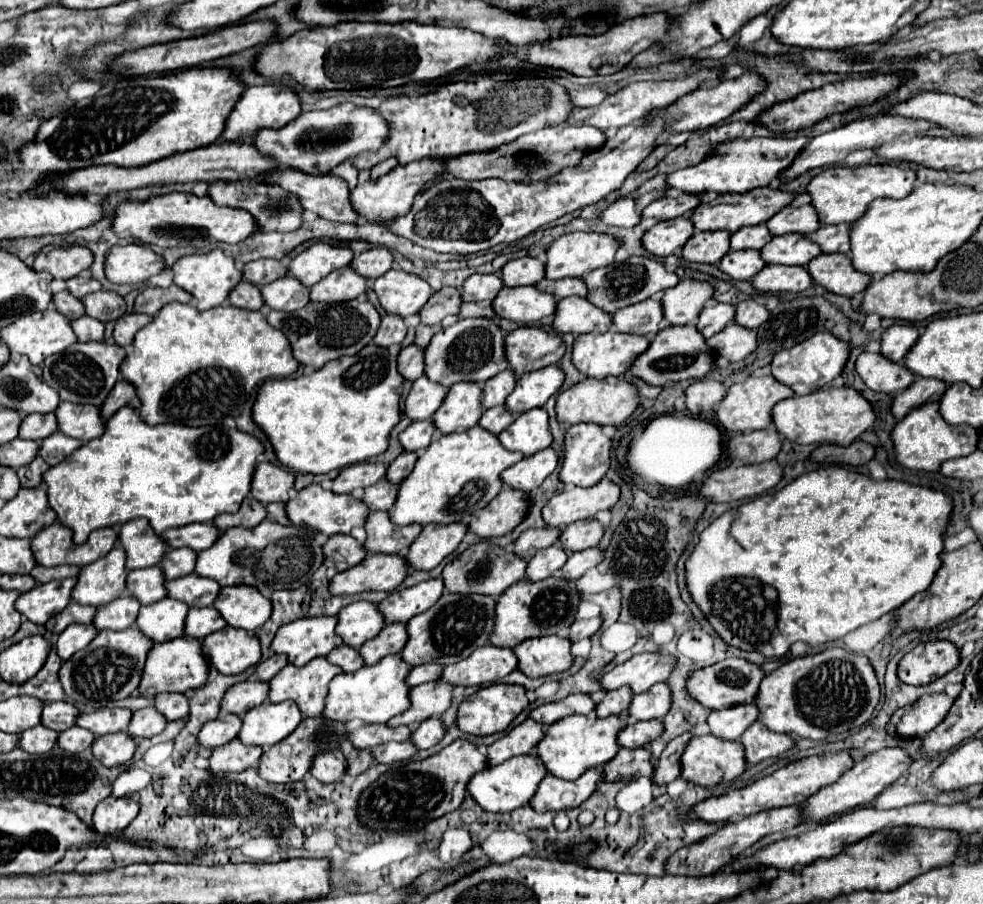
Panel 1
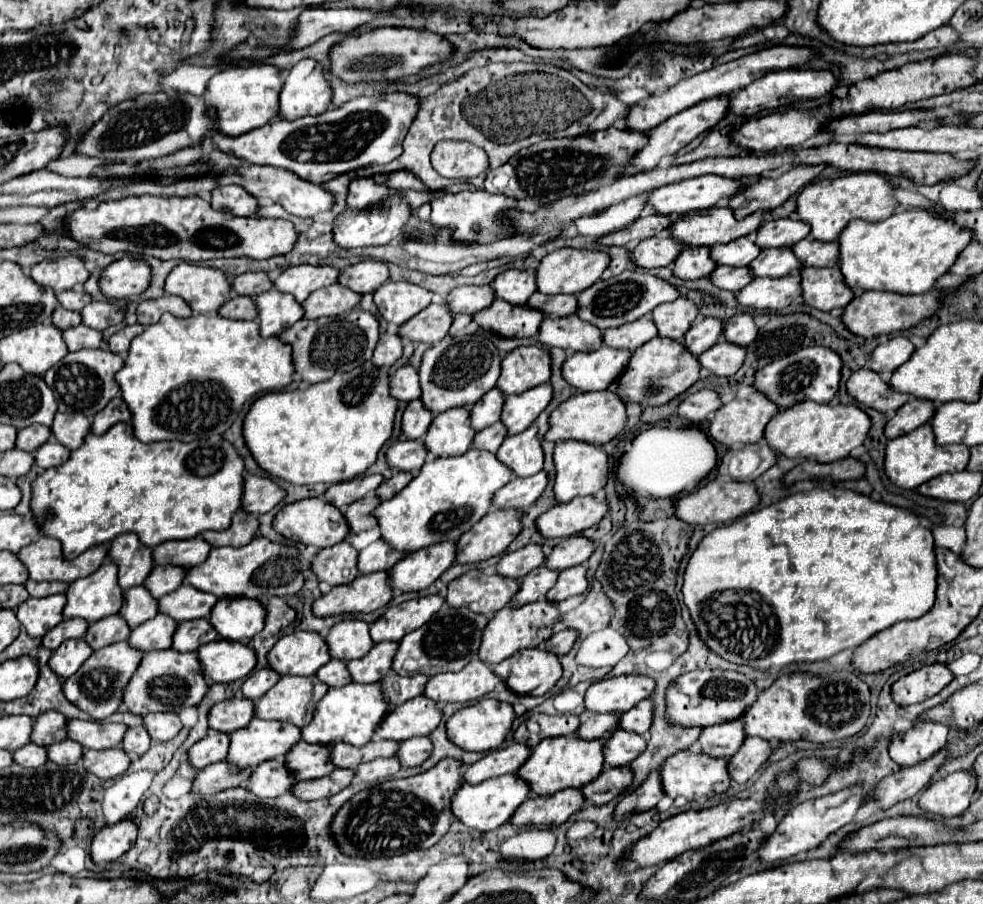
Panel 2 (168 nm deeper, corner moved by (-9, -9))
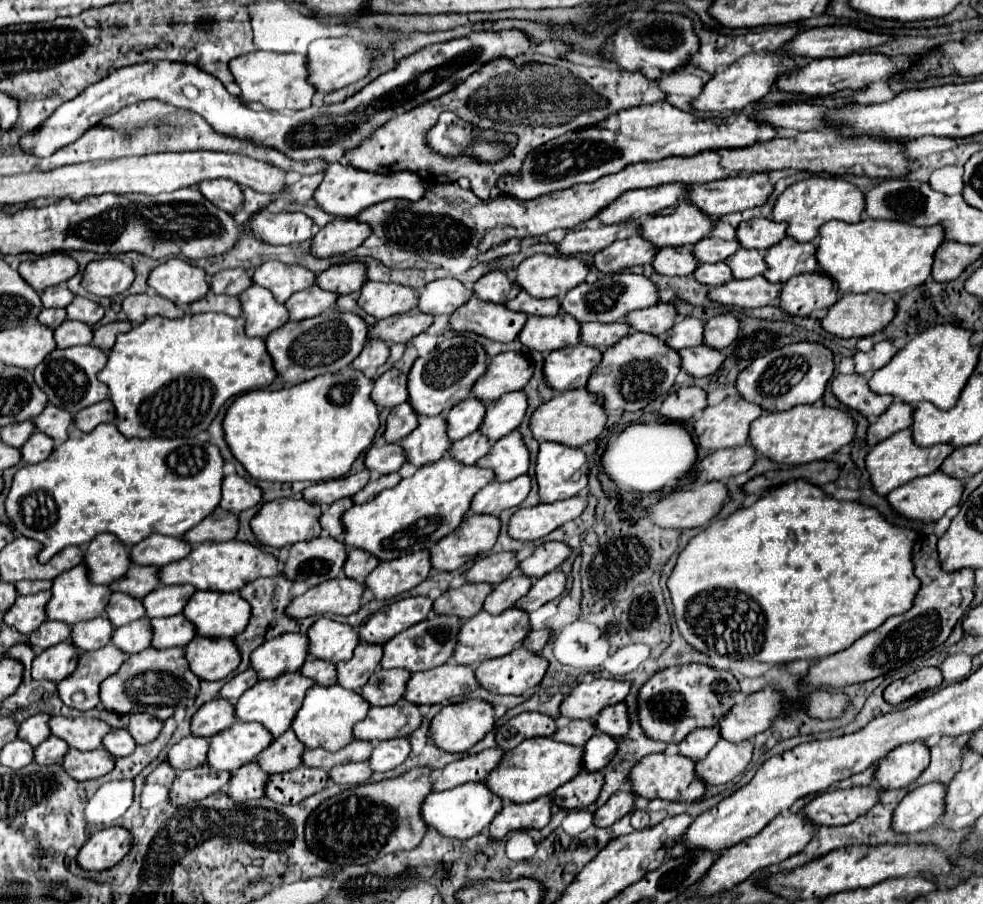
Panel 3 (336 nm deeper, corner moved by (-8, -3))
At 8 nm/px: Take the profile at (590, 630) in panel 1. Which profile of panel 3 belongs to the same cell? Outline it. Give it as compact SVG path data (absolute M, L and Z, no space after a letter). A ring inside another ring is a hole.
M549 628L533 630L533 632L529 632L529 636L523 640L523 646L525 646L527 650L531 650L531 652L541 652L541 650L549 644L551 638L553 638L553 630L549 630Z

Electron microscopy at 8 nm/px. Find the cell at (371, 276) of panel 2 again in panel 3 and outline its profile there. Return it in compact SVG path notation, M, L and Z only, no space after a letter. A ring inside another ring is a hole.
M361 260L333 264L325 272L317 274L317 284L321 288L339 294L357 292L365 282L367 282L367 264Z

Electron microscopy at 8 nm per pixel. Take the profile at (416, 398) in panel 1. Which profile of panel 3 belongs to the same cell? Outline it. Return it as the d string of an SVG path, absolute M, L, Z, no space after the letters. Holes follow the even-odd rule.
M399 404L391 410L387 416L387 428L385 428L385 440L387 442L401 442L405 436L409 436L419 424L417 412L413 412L411 404Z

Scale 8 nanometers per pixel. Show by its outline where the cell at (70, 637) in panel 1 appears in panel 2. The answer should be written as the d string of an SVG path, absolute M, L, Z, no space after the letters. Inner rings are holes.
M84 638L80 640L66 640L60 648L56 648L48 660L48 666L58 674L60 678L70 678L78 672L78 668L90 658L92 648L86 644Z

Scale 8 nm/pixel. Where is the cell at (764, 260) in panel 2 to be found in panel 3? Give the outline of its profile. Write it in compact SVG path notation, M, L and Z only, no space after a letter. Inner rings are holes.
M739 248L733 256L729 256L729 260L725 260L725 264L731 268L733 278L739 278L739 280L759 276L767 270L765 252L747 250L747 248Z

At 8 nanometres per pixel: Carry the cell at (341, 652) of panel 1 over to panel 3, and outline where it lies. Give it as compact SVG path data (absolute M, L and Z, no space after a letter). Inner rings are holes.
M311 656L311 658L307 658L307 662L303 664L303 668L299 672L313 678L319 686L337 684L337 666L329 660L321 660L321 658Z

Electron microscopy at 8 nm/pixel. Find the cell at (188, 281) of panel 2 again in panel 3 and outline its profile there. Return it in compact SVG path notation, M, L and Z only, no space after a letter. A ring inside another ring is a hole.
M181 258L159 264L149 276L149 286L177 306L193 304L211 290L205 270L191 266Z

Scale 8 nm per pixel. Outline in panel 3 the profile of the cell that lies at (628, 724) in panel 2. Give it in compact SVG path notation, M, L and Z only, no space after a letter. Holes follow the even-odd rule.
M621 702L621 704L615 704L611 708L601 710L595 724L597 724L597 730L601 730L609 736L615 736L615 738L625 736L625 732L629 732L629 724L631 724L627 704Z

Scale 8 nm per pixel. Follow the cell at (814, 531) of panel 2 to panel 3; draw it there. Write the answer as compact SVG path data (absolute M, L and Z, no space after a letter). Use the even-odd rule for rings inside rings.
M791 480L783 486L777 486L763 494L755 504L749 508L739 508L729 518L713 520L701 534L693 536L685 550L679 554L675 570L667 582L671 590L671 600L675 606L675 620L679 626L681 636L697 650L703 652L709 658L729 658L729 660L759 660L765 664L785 664L799 658L825 658L835 652L841 652L849 648L855 640L865 636L867 632L879 628L887 618L907 612L913 606L913 600L921 588L921 580L913 574L913 544L917 540L917 532L911 528L895 526L889 520L881 516L877 508L859 504L859 502L847 502L837 500L829 496L823 488L809 484L805 480Z

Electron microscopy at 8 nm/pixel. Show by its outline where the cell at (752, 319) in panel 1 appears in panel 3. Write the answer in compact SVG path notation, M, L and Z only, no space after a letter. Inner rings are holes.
M733 314L715 316L705 324L705 344L723 350L737 340L739 332L741 332L741 324Z

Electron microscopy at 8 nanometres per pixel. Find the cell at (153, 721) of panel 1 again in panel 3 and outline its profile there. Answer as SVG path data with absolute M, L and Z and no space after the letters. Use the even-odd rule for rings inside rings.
M119 728L119 730L111 730L107 736L105 736L105 742L103 746L115 756L115 758L121 758L121 756L129 756L133 750L135 750L135 740L133 736L129 734L127 728Z

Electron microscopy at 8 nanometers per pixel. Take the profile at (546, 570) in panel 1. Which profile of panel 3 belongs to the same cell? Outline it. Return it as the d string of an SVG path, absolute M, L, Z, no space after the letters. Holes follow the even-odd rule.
M513 572L507 580L495 586L495 590L485 600L485 610L491 614L501 614L503 610L511 608L519 598L523 598L529 588L533 586L535 578L523 576L521 572Z

